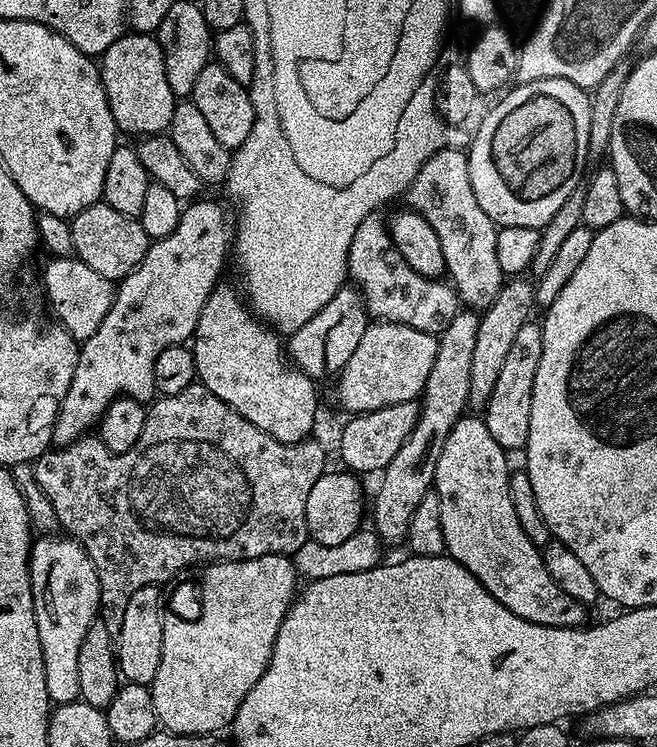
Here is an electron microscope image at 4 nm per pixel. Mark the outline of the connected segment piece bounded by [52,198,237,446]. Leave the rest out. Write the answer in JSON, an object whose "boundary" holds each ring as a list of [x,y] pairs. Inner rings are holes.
{"boundary":[[[204,199],[189,203],[181,211],[174,234],[166,234],[166,238],[149,243],[144,261],[119,281],[110,310],[106,318],[102,318],[102,326],[98,326],[98,330],[94,330],[94,334],[79,345],[80,357],[74,370],[74,378],[70,382],[70,390],[66,390],[66,398],[62,398],[62,406],[52,423],[53,445],[63,446],[79,440],[91,429],[88,428],[91,424],[92,427],[99,425],[100,417],[108,409],[110,402],[114,402],[119,396],[133,396],[141,402],[151,401],[157,395],[154,362],[158,362],[158,354],[162,354],[162,350],[170,346],[184,344],[195,337],[202,306],[206,306],[210,294],[218,287],[219,280],[216,279],[224,268],[224,259],[227,256],[229,259],[237,221],[231,207],[223,208],[216,200]]]}

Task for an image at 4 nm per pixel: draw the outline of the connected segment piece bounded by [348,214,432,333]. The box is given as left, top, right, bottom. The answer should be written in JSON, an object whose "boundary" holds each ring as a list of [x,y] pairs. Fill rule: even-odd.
{"boundary":[[[376,214],[365,216],[362,226],[358,226],[348,255],[348,275],[363,293],[369,317],[432,333],[432,320],[424,316],[424,296],[416,296],[416,288],[424,288],[424,283],[416,279],[414,269],[393,246],[385,221],[378,217]],[[400,264],[406,265],[400,268]]]}

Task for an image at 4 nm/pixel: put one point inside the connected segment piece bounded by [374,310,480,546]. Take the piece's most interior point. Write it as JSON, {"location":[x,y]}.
{"location":[408,476]}

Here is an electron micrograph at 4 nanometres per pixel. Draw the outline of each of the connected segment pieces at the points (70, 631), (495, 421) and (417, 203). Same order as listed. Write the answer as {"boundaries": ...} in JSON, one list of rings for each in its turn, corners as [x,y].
{"boundaries":[[[[44,534],[32,546],[32,554],[28,557],[30,582],[34,594],[34,614],[38,622],[38,638],[42,642],[42,662],[46,670],[46,690],[49,701],[53,705],[69,704],[80,699],[78,690],[78,650],[82,650],[82,638],[86,638],[86,630],[98,618],[100,610],[100,587],[98,574],[94,570],[94,562],[88,551],[79,540],[68,534]]],[[[529,322],[518,330],[514,337],[512,349],[506,357],[502,371],[498,373],[498,382],[494,385],[494,394],[490,394],[490,402],[482,410],[482,419],[486,430],[490,430],[490,438],[498,442],[504,451],[515,454],[516,451],[527,449],[530,438],[530,402],[534,398],[534,374],[538,374],[538,362],[542,362],[542,342],[544,341],[544,330],[539,323]]],[[[443,148],[423,164],[405,193],[413,211],[422,214],[442,242],[445,269],[457,290],[461,303],[472,310],[492,304],[504,285],[498,263],[497,225],[478,204],[470,185],[467,153],[460,148]]]]}

